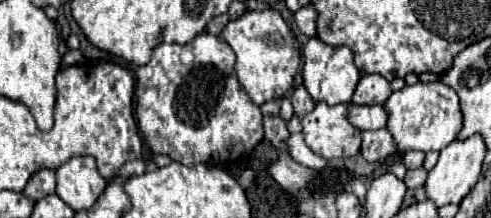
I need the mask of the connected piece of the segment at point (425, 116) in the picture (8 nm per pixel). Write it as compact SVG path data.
M416 82L414 86L404 86L386 100L388 124L386 128L396 140L400 152L408 150L442 150L450 142L454 142L462 130L462 108L456 92L444 82Z

